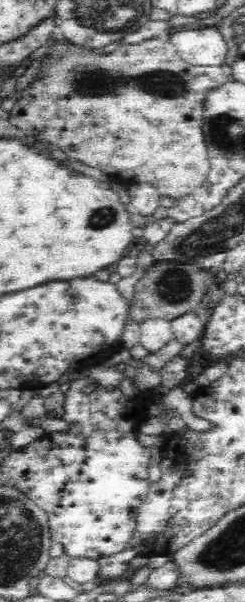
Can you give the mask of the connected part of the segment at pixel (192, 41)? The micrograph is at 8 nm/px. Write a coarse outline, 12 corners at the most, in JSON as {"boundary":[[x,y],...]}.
{"boundary":[[215,28],[173,33],[191,66],[223,66],[228,46]]}

